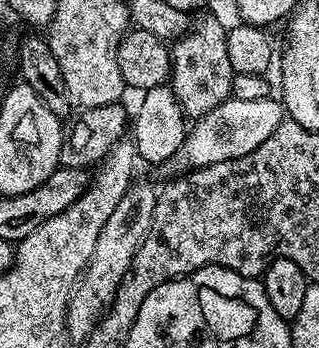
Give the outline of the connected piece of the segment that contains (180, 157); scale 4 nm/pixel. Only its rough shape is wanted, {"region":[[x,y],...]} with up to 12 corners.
{"region":[[230,97],[190,124],[165,164],[186,173],[276,138],[278,98]]}

